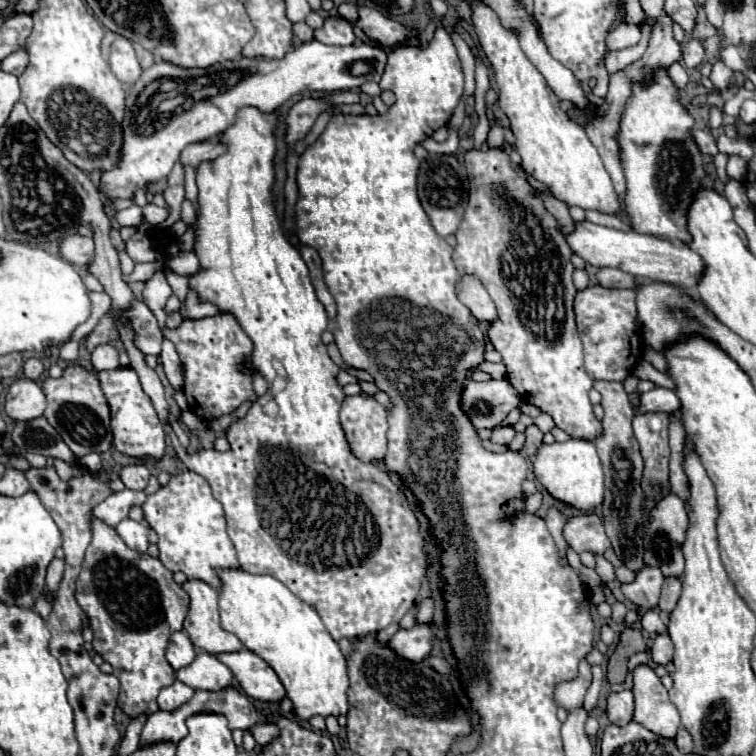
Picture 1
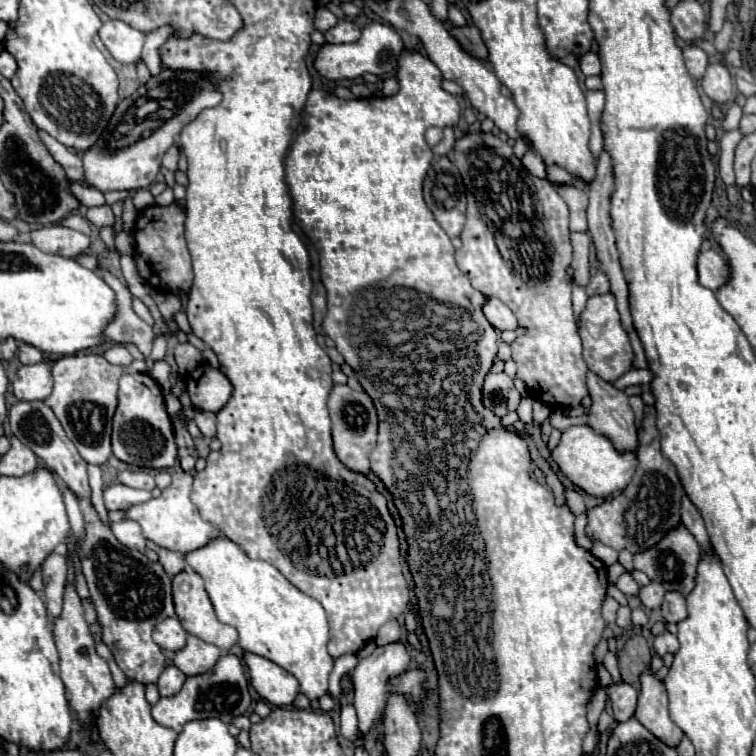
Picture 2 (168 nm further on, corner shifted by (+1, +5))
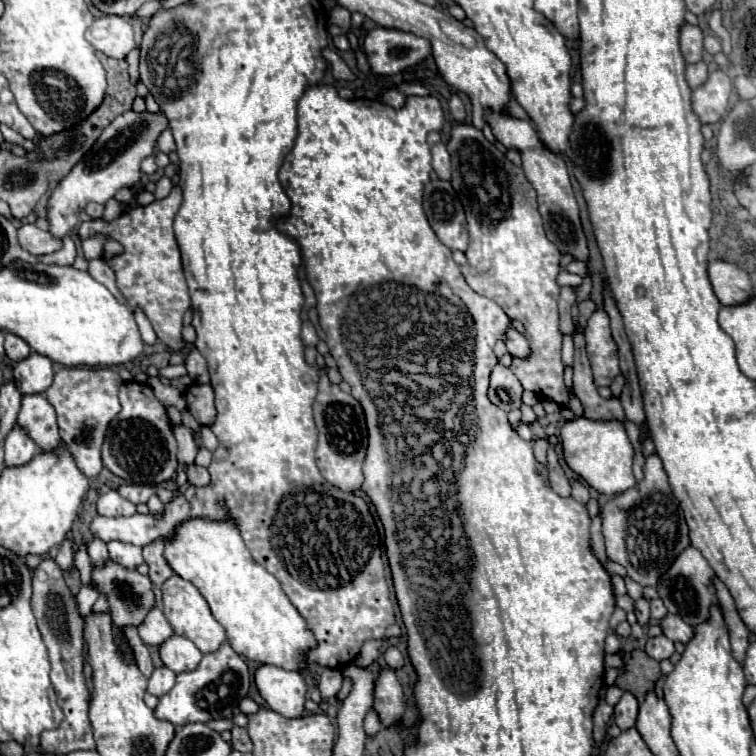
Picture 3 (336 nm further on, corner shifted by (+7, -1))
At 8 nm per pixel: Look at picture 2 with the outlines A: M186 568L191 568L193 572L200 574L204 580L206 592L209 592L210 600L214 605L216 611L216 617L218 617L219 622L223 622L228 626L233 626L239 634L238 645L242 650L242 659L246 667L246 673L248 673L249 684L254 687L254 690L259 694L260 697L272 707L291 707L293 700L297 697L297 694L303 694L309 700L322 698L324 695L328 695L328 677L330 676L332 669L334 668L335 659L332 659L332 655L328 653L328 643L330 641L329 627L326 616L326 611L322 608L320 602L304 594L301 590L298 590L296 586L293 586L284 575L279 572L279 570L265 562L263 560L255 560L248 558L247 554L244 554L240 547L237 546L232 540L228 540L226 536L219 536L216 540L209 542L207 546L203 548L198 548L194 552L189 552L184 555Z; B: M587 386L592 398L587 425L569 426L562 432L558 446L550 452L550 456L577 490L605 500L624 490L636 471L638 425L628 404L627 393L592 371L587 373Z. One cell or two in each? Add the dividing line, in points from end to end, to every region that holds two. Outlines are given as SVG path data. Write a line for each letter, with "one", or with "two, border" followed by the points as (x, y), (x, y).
A: two, border (242, 651), (252, 651), (277, 663), (295, 679), (299, 692)
B: two, border (587, 425), (596, 433), (603, 435), (617, 450), (621, 452), (629, 451), (635, 454)

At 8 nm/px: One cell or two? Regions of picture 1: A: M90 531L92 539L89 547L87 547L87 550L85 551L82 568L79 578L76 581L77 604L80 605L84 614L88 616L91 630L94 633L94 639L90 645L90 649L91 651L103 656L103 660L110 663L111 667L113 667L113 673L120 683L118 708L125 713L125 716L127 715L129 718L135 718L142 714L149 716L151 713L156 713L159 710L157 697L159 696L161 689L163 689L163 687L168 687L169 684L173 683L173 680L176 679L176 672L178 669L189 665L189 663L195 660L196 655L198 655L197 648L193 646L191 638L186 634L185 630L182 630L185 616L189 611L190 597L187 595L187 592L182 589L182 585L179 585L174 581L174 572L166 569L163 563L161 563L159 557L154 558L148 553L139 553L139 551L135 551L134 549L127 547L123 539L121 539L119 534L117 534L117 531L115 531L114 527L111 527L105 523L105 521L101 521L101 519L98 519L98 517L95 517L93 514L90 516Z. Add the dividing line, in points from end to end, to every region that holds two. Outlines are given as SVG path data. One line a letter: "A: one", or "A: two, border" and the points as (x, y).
A: two, border (181, 630), (177, 630), (168, 639), (164, 652), (166, 661), (175, 672)

